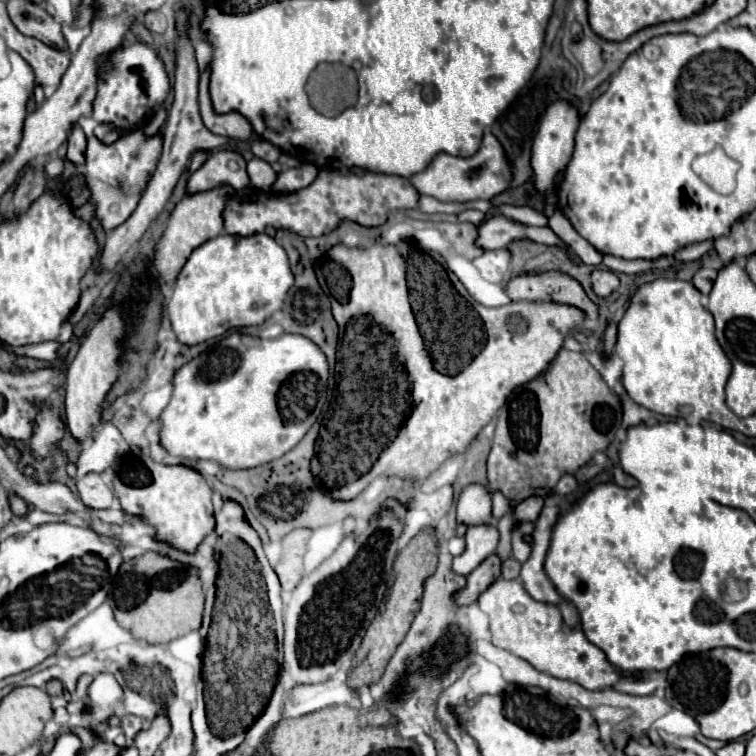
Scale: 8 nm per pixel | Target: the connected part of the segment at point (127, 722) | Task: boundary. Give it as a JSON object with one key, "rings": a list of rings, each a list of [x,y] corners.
{"rings":[[[124,715],[124,719],[122,719],[122,731],[124,731],[128,743],[130,743],[130,741],[136,737],[136,733],[140,733],[142,729],[144,729],[144,721],[142,721],[140,717],[136,717],[136,715]]]}

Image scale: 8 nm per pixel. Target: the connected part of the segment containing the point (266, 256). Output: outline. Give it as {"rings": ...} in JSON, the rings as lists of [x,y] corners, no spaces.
{"rings":[[[266,233],[252,237],[218,235],[192,251],[178,273],[174,293],[166,303],[168,317],[176,337],[186,345],[196,345],[224,335],[232,327],[260,325],[282,307],[292,283],[286,251]]]}

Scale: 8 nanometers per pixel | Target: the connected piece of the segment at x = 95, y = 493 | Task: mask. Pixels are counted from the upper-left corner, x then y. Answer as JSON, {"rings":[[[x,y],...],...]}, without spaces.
{"rings":[[[88,473],[80,479],[76,479],[76,487],[78,487],[78,495],[80,495],[80,499],[86,507],[90,507],[90,509],[108,509],[108,507],[112,507],[114,493],[100,479],[98,473]]]}

